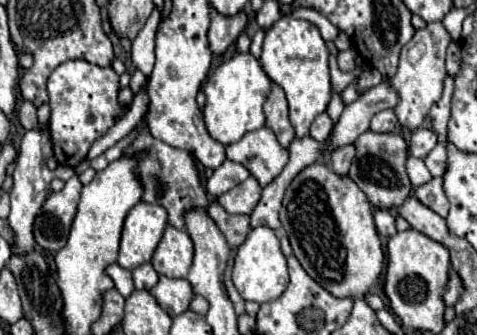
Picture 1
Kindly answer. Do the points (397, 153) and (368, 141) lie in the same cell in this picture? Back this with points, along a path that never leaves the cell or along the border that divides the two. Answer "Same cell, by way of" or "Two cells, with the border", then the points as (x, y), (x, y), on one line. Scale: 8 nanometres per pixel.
Same cell, by way of (382, 154)

